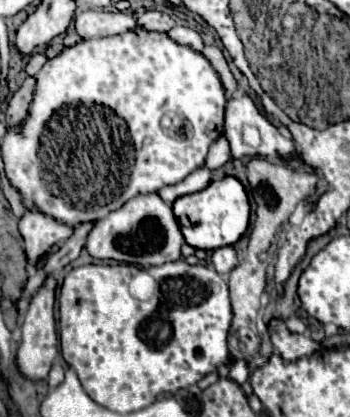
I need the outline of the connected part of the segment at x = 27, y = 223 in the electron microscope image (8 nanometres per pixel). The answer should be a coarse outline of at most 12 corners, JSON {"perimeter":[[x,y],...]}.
{"perimeter":[[27,208],[19,220],[29,266],[73,228]]}

